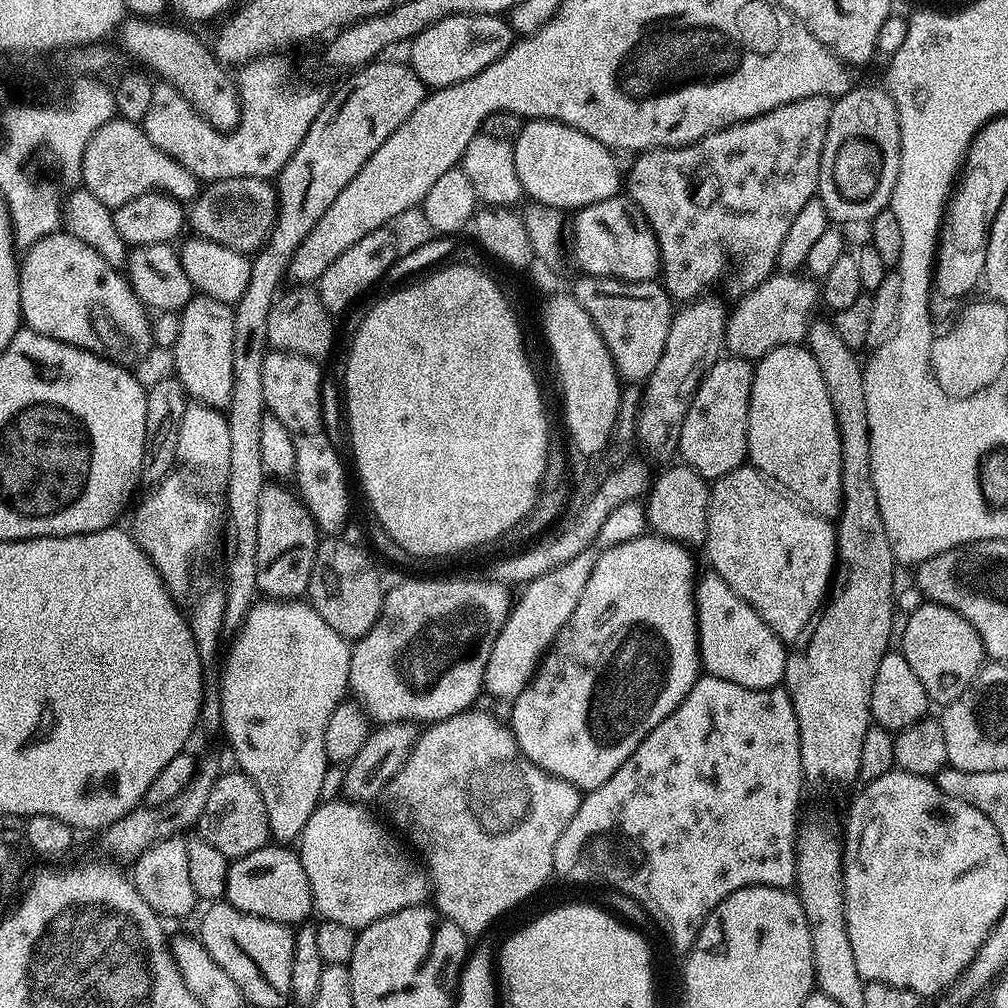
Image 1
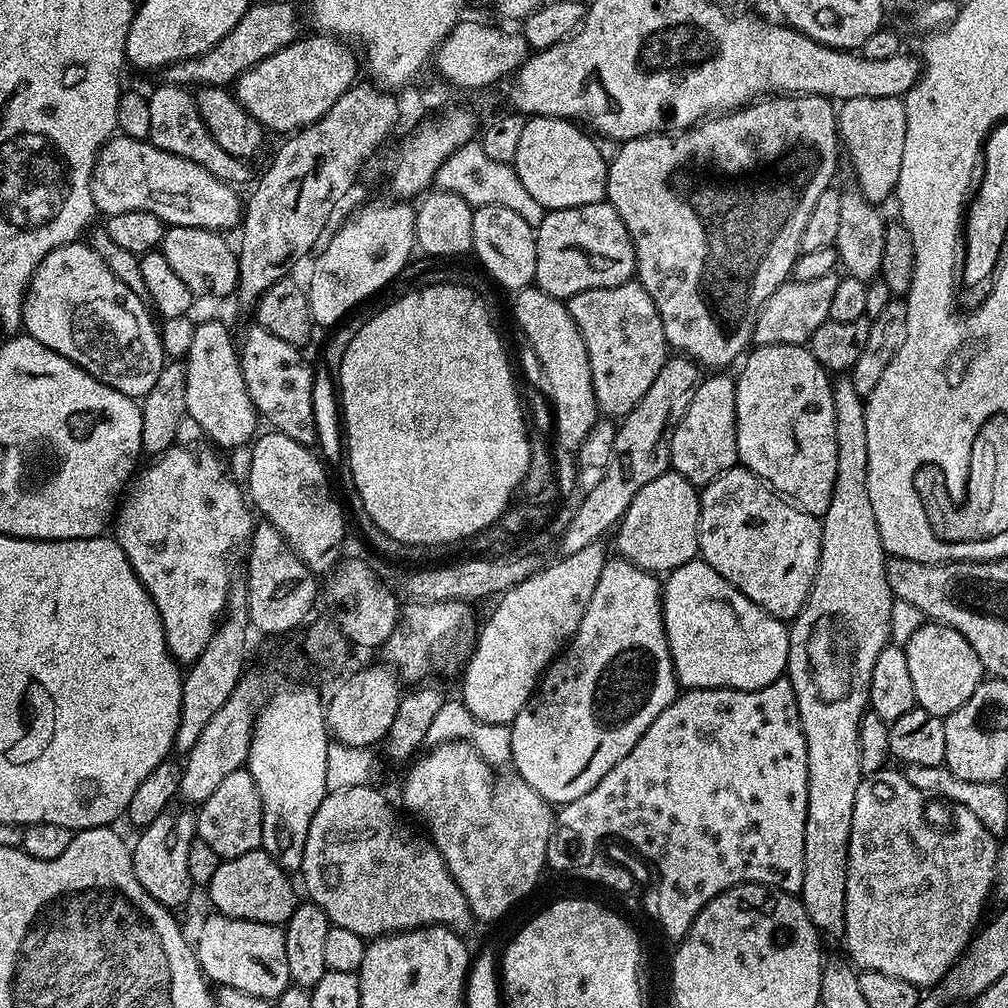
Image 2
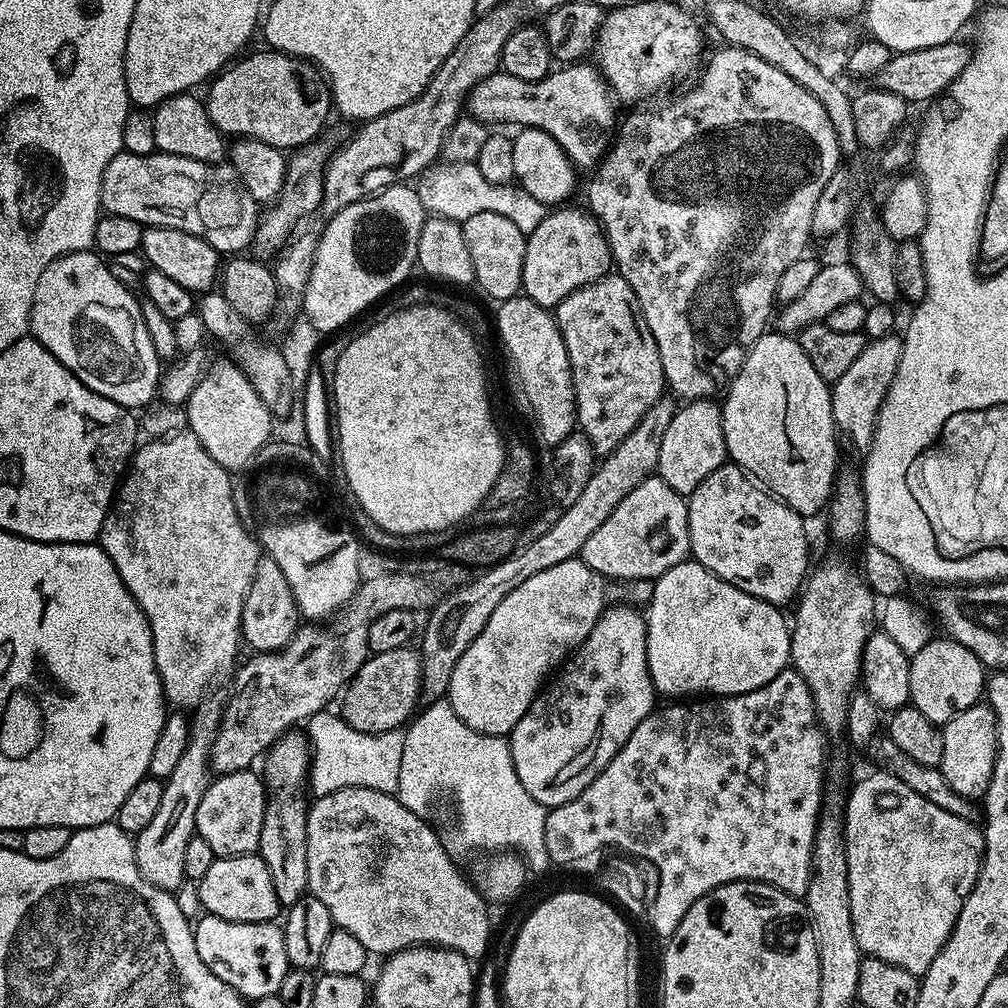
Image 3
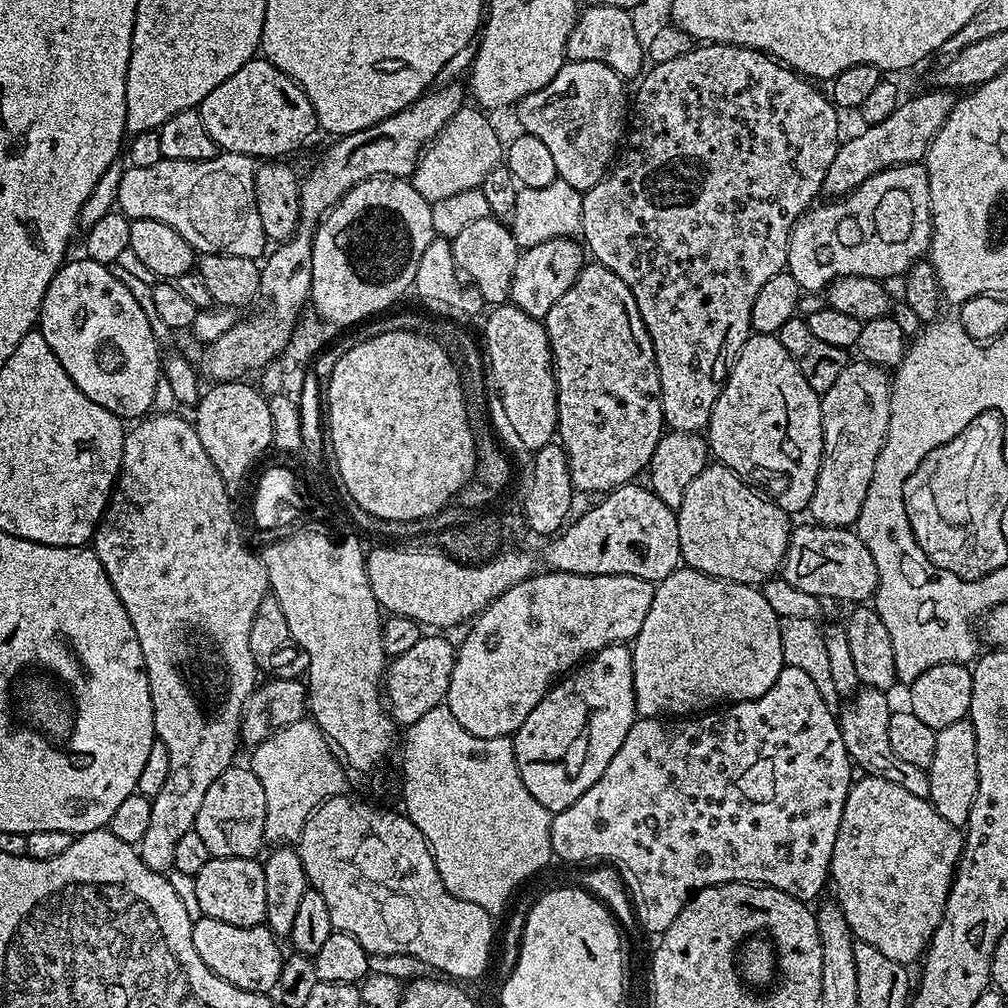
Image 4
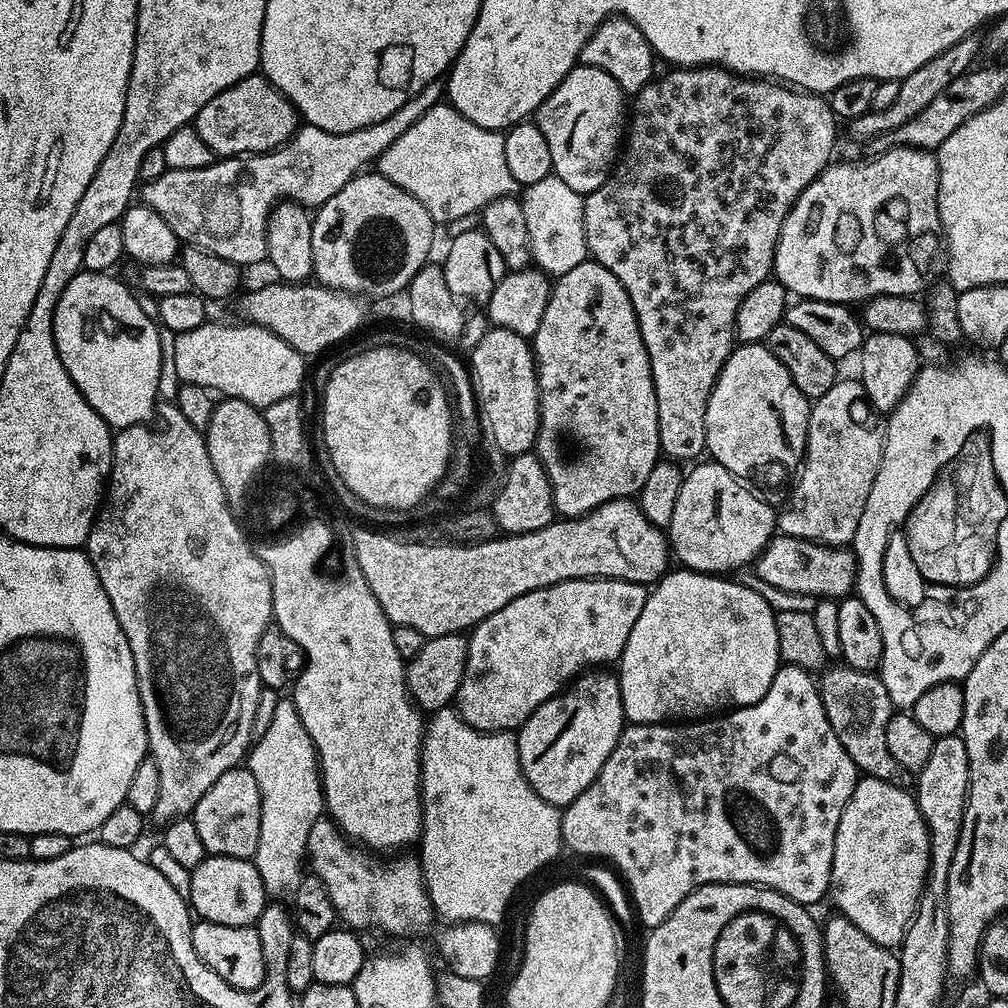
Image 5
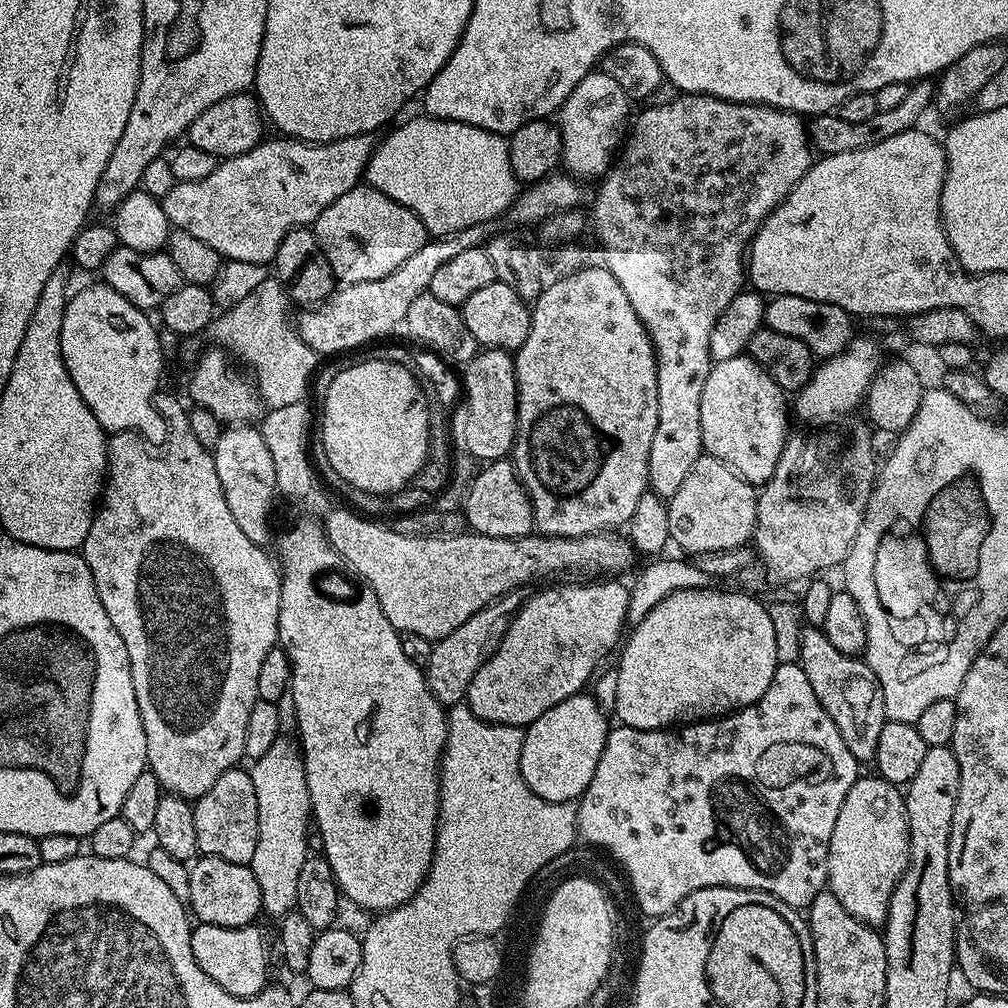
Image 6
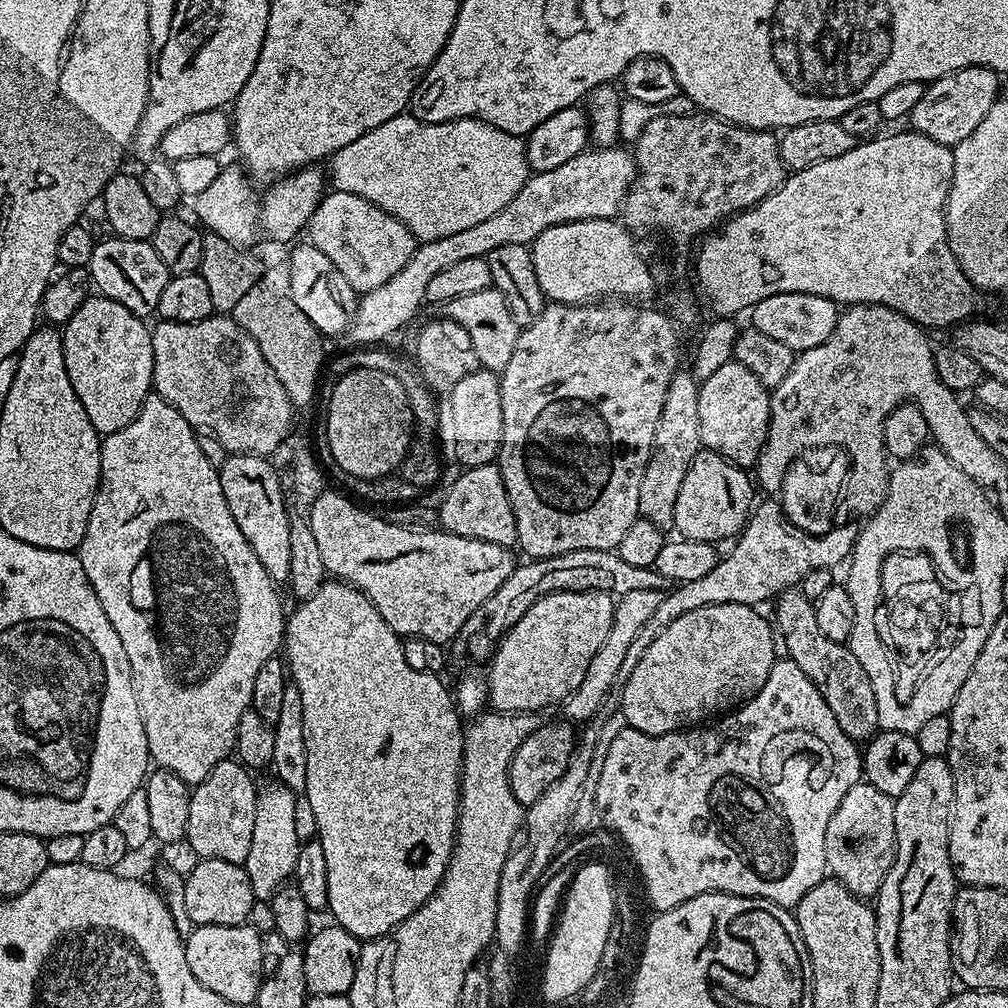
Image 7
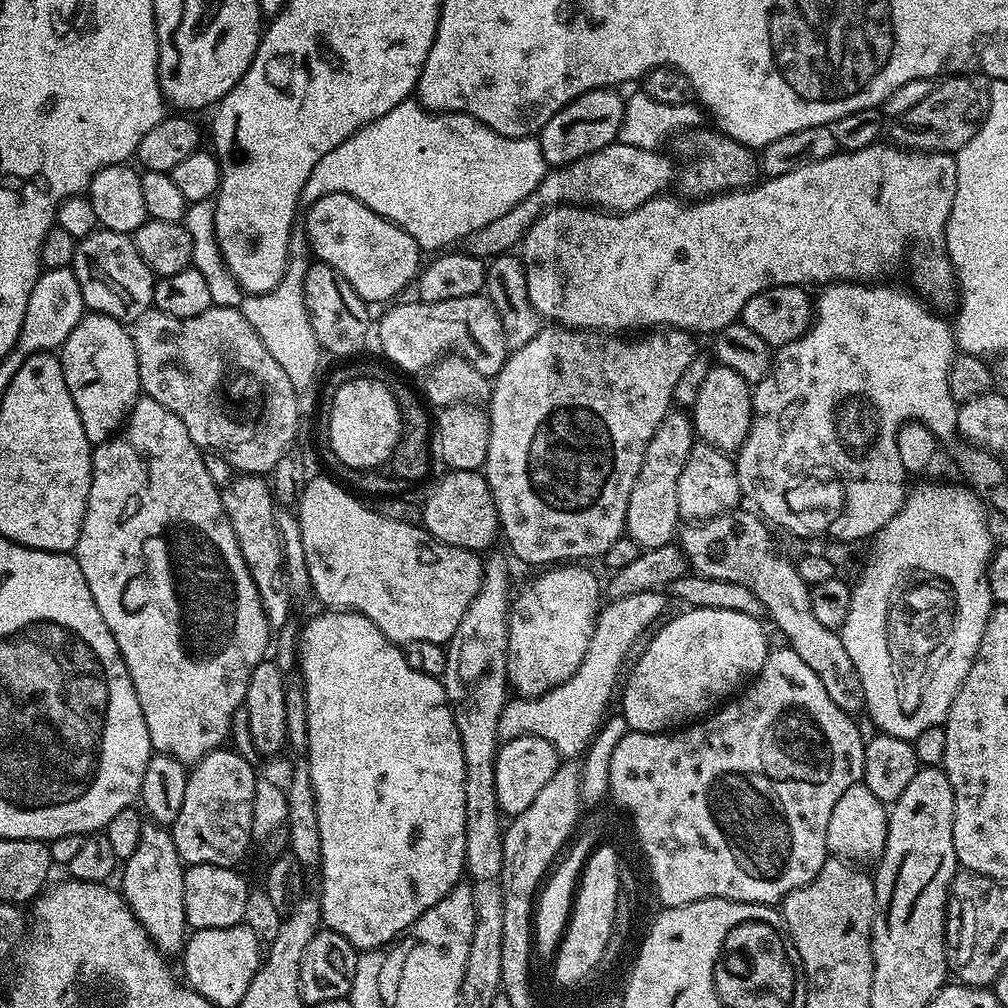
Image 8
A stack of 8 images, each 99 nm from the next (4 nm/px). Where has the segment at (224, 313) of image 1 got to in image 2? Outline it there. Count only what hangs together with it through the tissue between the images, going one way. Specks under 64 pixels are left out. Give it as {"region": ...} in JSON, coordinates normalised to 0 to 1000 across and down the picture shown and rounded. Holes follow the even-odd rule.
{"region":[[[198,317],[188,338],[188,347],[182,358],[185,367],[185,413],[196,419],[199,428],[208,433],[220,444],[238,444],[255,432],[256,410],[250,401],[244,379],[238,366],[238,351],[235,338],[230,338],[226,325],[218,317]]]}

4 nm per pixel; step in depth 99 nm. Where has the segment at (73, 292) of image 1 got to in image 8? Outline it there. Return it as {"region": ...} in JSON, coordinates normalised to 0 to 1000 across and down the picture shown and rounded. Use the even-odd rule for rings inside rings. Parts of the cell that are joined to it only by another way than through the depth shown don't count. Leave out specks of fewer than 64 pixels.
{"region":[[[87,310],[69,328],[58,352],[69,395],[73,395],[73,403],[77,403],[77,415],[81,415],[85,435],[92,442],[108,437],[119,428],[141,392],[137,351],[130,328],[105,312]]]}

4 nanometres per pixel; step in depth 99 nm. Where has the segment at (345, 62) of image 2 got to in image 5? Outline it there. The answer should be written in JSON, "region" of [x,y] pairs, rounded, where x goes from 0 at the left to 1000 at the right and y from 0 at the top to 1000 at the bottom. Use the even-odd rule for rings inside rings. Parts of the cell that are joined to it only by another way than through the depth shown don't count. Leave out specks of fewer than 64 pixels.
{"region":[[[251,73],[208,97],[208,101],[196,109],[192,126],[211,153],[229,157],[268,151],[283,143],[296,130],[296,112],[261,73]]]}

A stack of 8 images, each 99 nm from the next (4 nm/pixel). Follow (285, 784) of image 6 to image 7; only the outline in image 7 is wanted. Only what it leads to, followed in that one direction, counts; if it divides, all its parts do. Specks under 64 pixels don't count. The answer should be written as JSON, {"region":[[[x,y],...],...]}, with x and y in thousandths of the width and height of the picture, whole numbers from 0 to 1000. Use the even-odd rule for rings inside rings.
{"region":[[[272,778],[263,785],[261,783],[255,789],[252,830],[249,831],[248,845],[240,859],[245,864],[255,894],[269,894],[275,882],[289,872],[300,836],[299,830],[296,831],[294,796],[295,791],[279,778]]]}

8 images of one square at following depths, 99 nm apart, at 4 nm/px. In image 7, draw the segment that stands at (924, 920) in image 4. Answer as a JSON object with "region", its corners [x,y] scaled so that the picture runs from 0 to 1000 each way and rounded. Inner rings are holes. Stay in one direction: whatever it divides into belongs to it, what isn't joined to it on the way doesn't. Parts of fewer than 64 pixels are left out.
{"region":[[[854,776],[843,780],[843,784],[839,784],[839,792],[835,792],[831,804],[827,804],[827,808],[823,812],[823,819],[819,819],[820,864],[828,872],[835,874],[839,883],[843,883],[851,890],[868,890],[887,855],[889,850],[888,803],[889,796],[886,791],[875,788],[875,784],[871,784],[866,778]]]}

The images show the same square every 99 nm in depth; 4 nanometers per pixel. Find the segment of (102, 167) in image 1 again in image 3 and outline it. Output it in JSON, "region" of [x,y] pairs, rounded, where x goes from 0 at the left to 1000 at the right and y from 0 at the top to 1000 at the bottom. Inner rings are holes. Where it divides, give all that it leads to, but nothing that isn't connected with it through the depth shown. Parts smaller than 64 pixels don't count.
{"region":[[[120,149],[109,165],[105,165],[105,173],[101,173],[99,204],[106,213],[133,216],[133,220],[140,224],[185,228],[185,232],[192,232],[208,240],[208,244],[212,244],[212,248],[219,252],[241,251],[250,241],[256,217],[256,203],[252,196],[246,194],[244,185],[240,185],[240,177],[236,177],[229,163],[205,163],[158,149],[148,155]]]}

